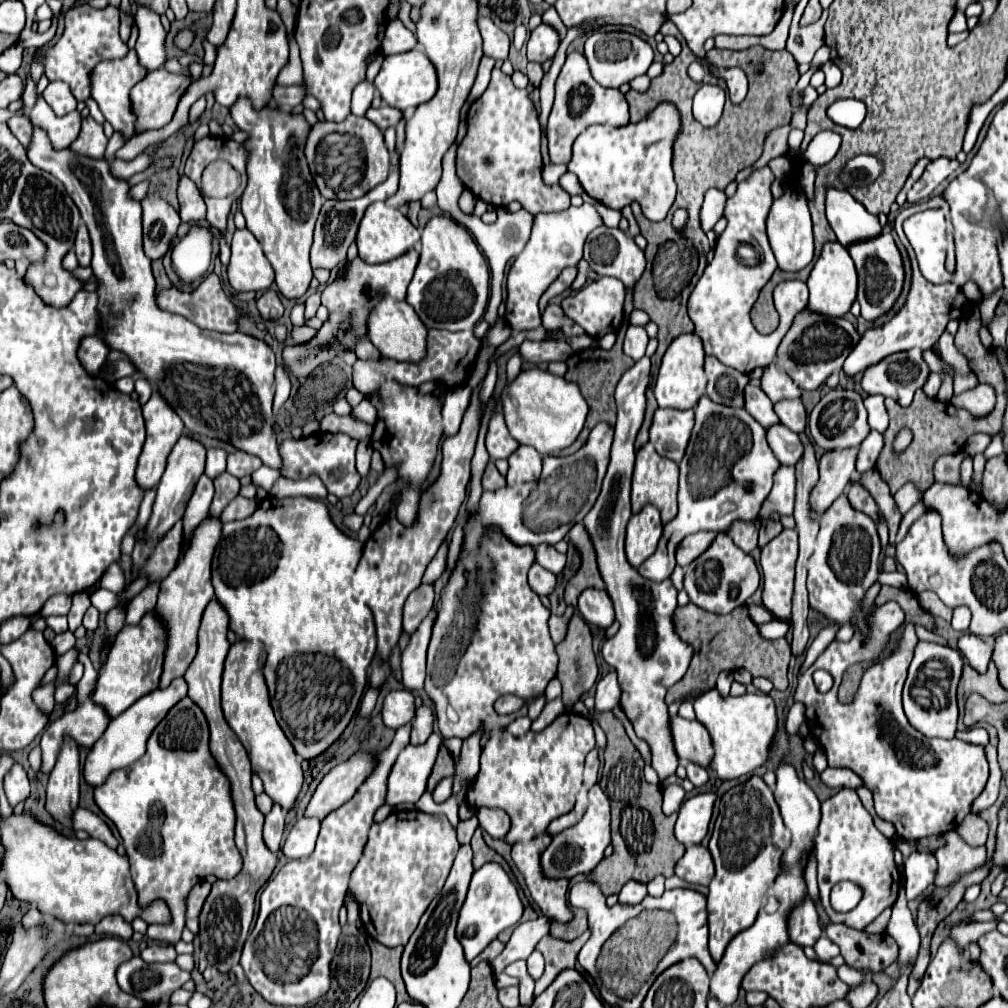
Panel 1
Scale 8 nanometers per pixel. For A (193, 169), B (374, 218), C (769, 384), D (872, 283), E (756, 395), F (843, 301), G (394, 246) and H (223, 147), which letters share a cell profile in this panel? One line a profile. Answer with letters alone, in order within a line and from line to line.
A H
B G
C
D
E
F

